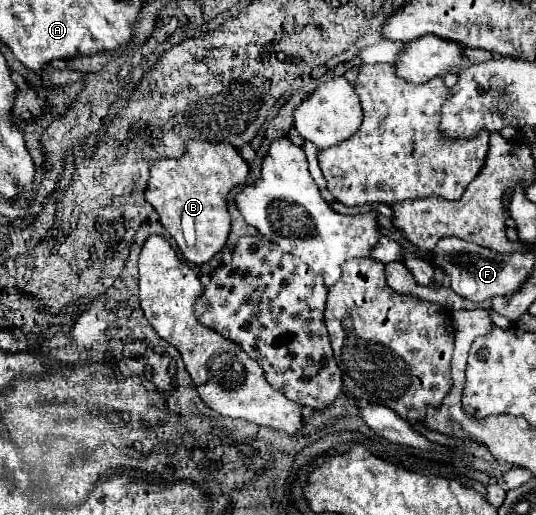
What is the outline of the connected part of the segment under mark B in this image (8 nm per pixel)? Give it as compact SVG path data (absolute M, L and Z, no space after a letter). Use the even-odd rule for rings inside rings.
M189 140L181 158L159 160L149 168L145 200L157 210L161 224L173 236L183 256L193 264L205 264L227 242L231 218L225 196L249 176L247 162L227 142Z

